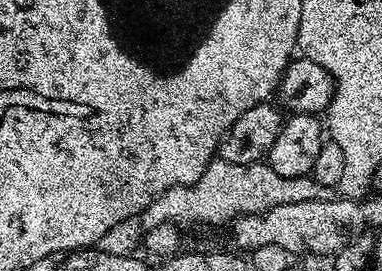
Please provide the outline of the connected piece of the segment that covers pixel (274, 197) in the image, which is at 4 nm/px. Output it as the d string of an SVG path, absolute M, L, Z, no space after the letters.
M215 158L209 162L199 180L191 185L170 186L153 198L151 204L142 211L141 220L147 230L181 224L228 225L243 215L261 214L281 204L324 201L328 194L328 189L310 175L289 178L279 176L268 163L262 161L243 165L229 164Z

